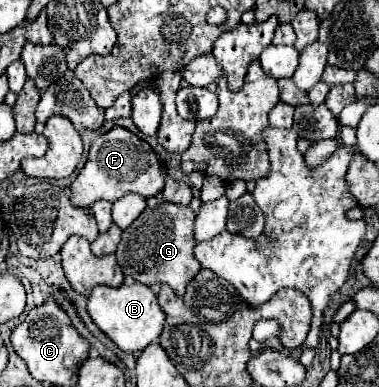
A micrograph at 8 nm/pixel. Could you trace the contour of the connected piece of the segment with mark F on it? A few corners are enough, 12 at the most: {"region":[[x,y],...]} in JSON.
{"region":[[115,126],[93,140],[71,184],[89,208],[163,192],[155,150]]}

